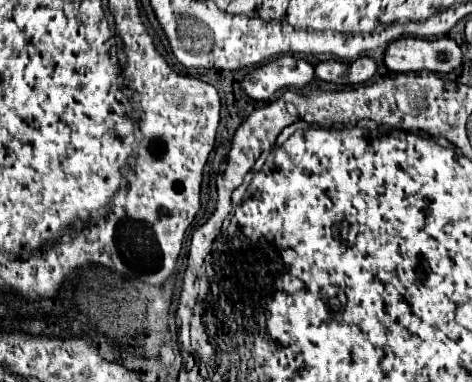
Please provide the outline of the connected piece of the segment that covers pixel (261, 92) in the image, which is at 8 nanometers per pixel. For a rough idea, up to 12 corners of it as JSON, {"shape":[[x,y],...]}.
{"shape":[[296,57],[252,71],[244,91],[266,101],[278,89],[302,89],[314,79],[314,67]]}

